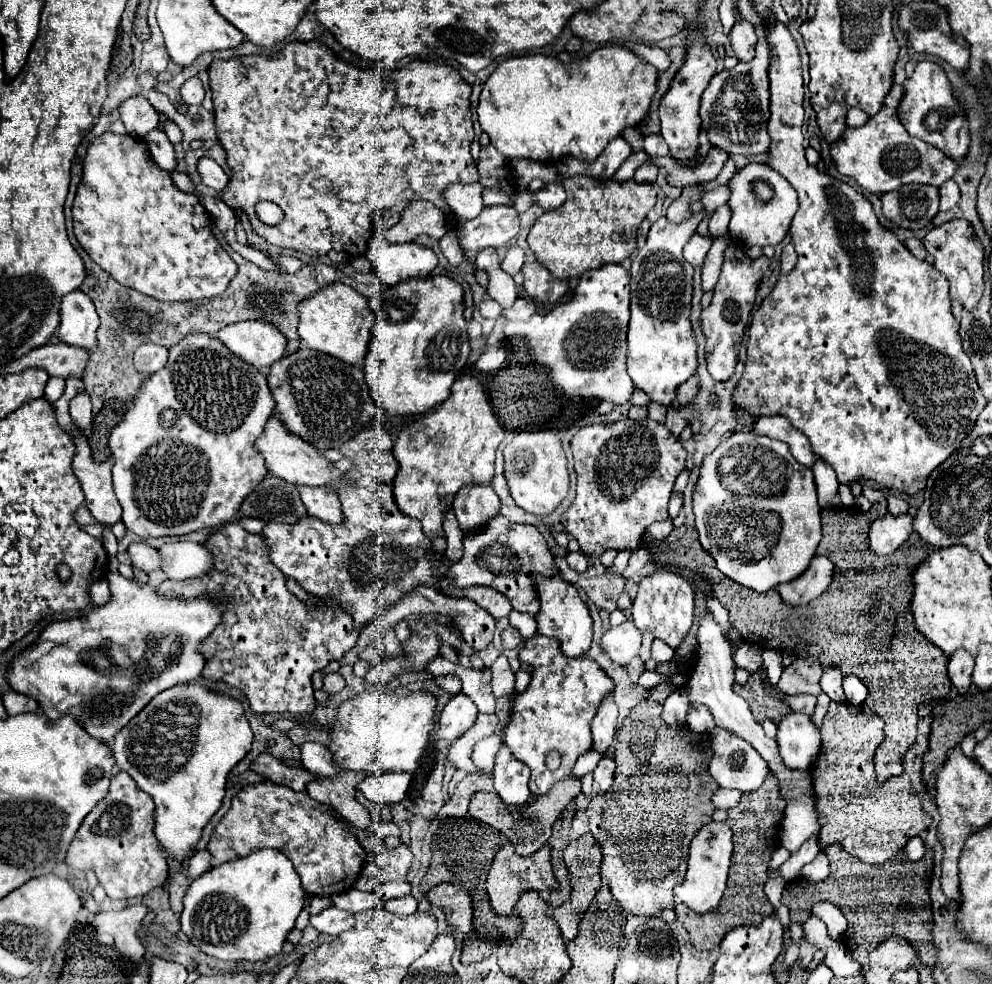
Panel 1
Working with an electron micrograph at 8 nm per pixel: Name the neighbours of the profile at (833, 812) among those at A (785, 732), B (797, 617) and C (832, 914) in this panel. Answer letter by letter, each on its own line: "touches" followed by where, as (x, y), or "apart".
A: touches (820, 738)
B: touches (916, 725)
C: apart

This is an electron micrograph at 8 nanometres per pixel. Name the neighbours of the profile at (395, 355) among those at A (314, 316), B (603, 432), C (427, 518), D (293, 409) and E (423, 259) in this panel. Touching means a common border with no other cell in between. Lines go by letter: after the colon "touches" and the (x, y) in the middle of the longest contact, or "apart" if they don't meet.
A: touches (370, 338)
B: apart
C: touches (444, 400)
D: touches (369, 389)
E: touches (406, 281)

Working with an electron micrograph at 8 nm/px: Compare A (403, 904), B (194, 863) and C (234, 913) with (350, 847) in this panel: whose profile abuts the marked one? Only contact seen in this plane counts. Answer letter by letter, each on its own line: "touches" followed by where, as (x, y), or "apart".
A: apart
B: touches (210, 856)
C: touches (275, 850)

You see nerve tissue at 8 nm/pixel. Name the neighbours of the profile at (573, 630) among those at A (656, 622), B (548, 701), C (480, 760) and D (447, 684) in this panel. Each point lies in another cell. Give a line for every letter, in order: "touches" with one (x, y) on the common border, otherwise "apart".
A: apart
B: touches (559, 646)
C: apart
D: apart

